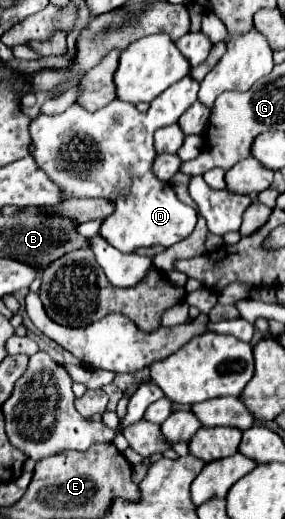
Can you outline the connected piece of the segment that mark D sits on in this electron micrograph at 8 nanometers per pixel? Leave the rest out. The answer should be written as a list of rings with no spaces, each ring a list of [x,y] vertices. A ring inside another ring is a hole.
[[[186,75],[182,81],[174,83],[170,89],[160,93],[152,103],[146,113],[140,113],[134,105],[122,103],[114,99],[110,105],[90,113],[82,109],[80,105],[68,107],[60,115],[44,115],[40,113],[36,119],[30,123],[30,137],[32,137],[32,157],[36,165],[50,177],[54,185],[58,185],[64,201],[68,199],[84,199],[84,197],[102,197],[110,203],[114,203],[114,213],[108,215],[102,225],[100,225],[100,237],[106,239],[112,247],[116,247],[122,253],[136,253],[140,247],[152,247],[152,245],[162,245],[170,247],[184,237],[188,237],[196,225],[196,209],[184,205],[170,183],[158,179],[152,171],[156,151],[154,151],[154,131],[160,127],[166,127],[170,123],[176,123],[180,115],[196,101],[200,83]]]

